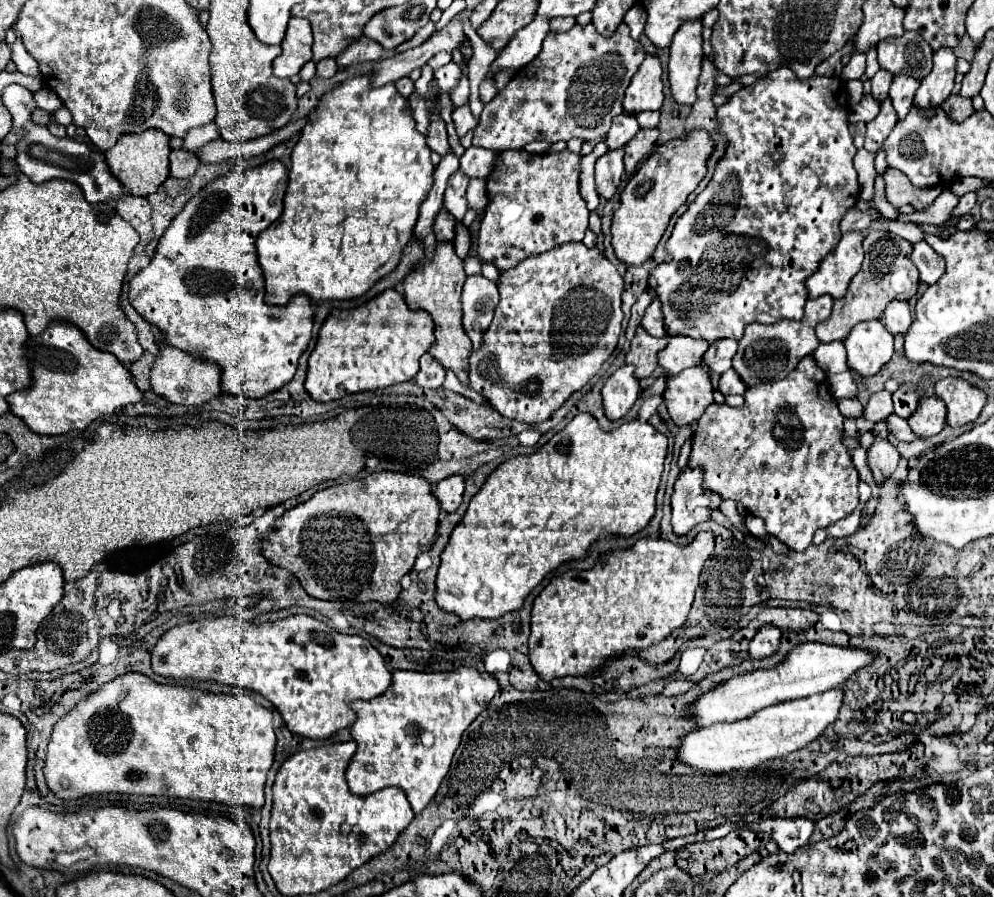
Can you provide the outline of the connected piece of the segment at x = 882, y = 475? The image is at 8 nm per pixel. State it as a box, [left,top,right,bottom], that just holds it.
[867,437,899,483]

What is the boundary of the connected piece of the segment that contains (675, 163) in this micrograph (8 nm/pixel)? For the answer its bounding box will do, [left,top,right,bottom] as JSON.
[611,131,713,267]

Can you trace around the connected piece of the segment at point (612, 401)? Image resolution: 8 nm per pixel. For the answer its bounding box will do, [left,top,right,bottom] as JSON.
[603,365,639,419]

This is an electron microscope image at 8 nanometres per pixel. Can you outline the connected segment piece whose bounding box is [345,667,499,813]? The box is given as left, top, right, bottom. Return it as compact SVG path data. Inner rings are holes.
M460 667L447 672L391 671L389 689L369 701L353 701L351 709L355 711L355 723L351 725L351 735L357 743L357 751L349 761L345 771L349 789L355 795L369 795L385 787L399 787L405 791L415 813L421 813L429 801L435 797L443 777L451 767L453 753L461 743L463 731L469 723L485 711L487 703L497 693L497 679L483 677L474 667Z

